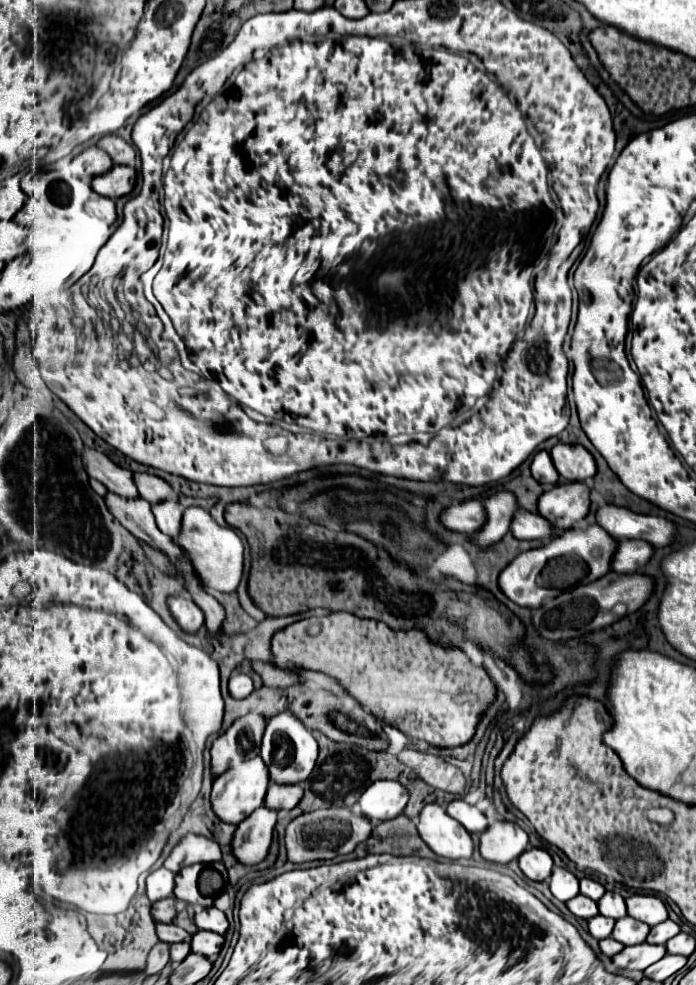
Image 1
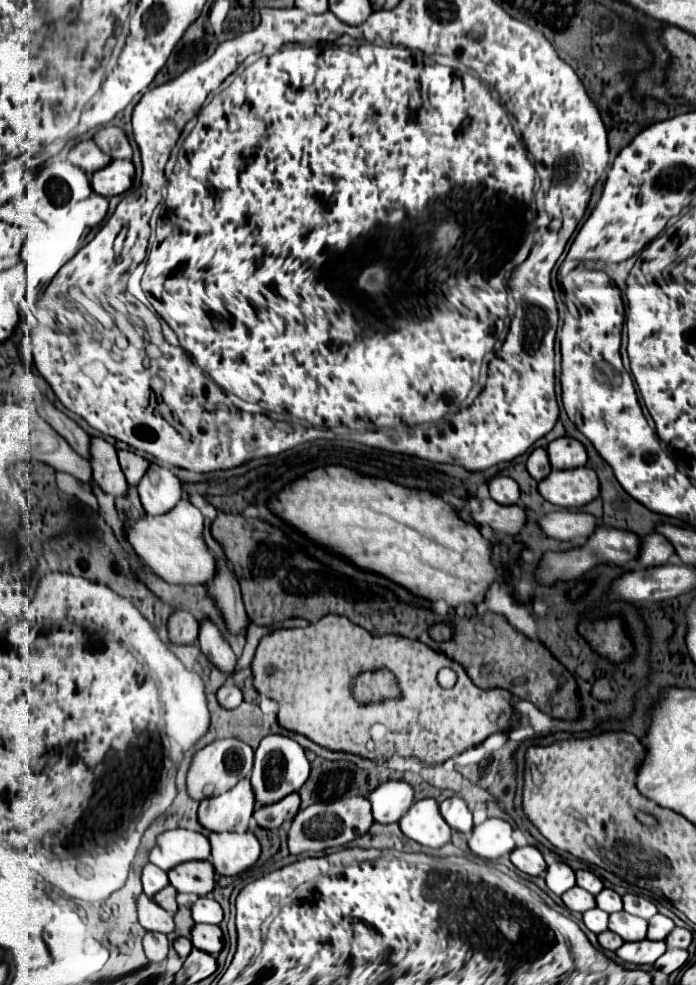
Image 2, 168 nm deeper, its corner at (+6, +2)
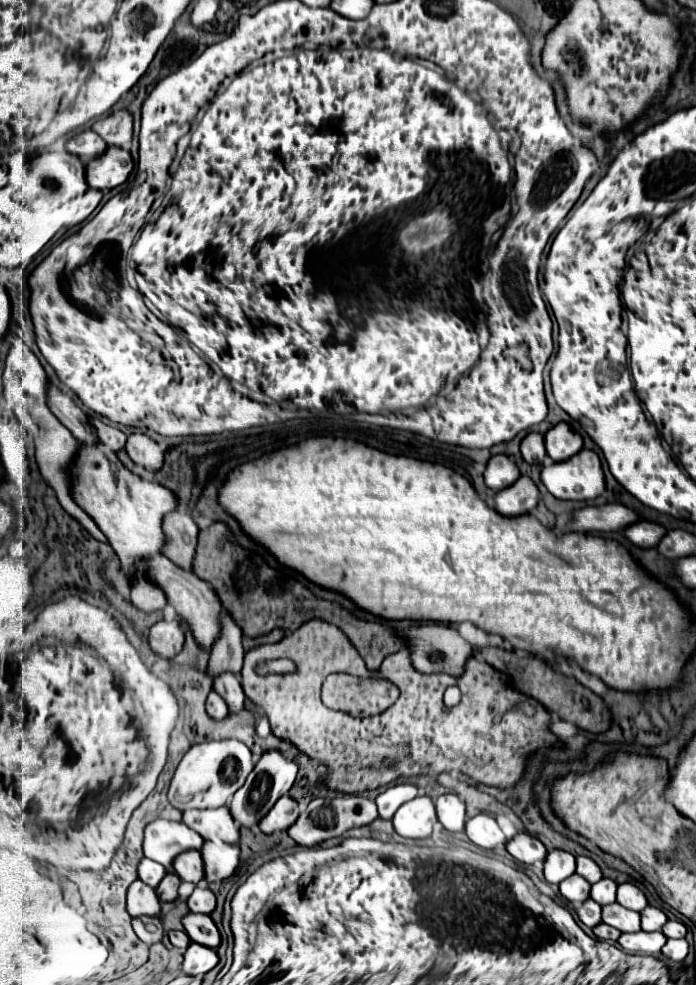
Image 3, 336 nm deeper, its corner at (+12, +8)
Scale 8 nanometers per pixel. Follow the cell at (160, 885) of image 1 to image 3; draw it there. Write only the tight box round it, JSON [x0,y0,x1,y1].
[139,857,167,889]

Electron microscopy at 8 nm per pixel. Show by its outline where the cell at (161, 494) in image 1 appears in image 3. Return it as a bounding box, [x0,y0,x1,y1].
[91,417,127,453]

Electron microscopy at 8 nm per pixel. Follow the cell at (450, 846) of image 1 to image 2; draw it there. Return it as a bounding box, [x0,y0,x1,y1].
[399,799,451,847]

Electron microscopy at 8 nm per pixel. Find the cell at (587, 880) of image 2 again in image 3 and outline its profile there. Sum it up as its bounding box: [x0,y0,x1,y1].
[577,857,603,885]

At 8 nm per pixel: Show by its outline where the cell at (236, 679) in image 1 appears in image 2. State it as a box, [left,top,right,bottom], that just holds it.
[217,683,243,709]

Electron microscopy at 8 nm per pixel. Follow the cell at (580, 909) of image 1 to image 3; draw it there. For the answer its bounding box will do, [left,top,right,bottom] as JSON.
[559,873,591,905]

